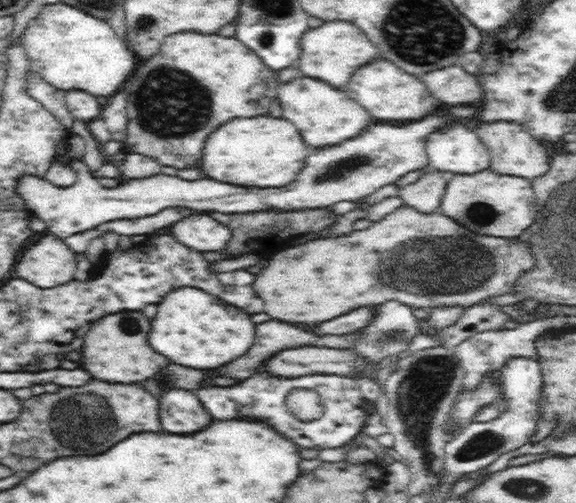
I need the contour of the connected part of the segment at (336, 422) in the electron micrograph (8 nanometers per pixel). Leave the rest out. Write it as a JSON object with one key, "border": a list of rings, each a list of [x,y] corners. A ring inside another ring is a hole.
{"border":[[[254,375],[244,385],[238,387],[206,387],[196,391],[198,401],[208,415],[218,419],[232,417],[259,417],[265,419],[284,435],[291,437],[302,448],[317,445],[318,448],[333,448],[346,444],[356,436],[364,425],[368,413],[368,402],[361,397],[356,383],[348,376],[311,375],[298,379],[274,378],[268,375]],[[292,391],[314,391],[318,393],[323,405],[320,419],[298,419],[287,407],[287,398]]]}

